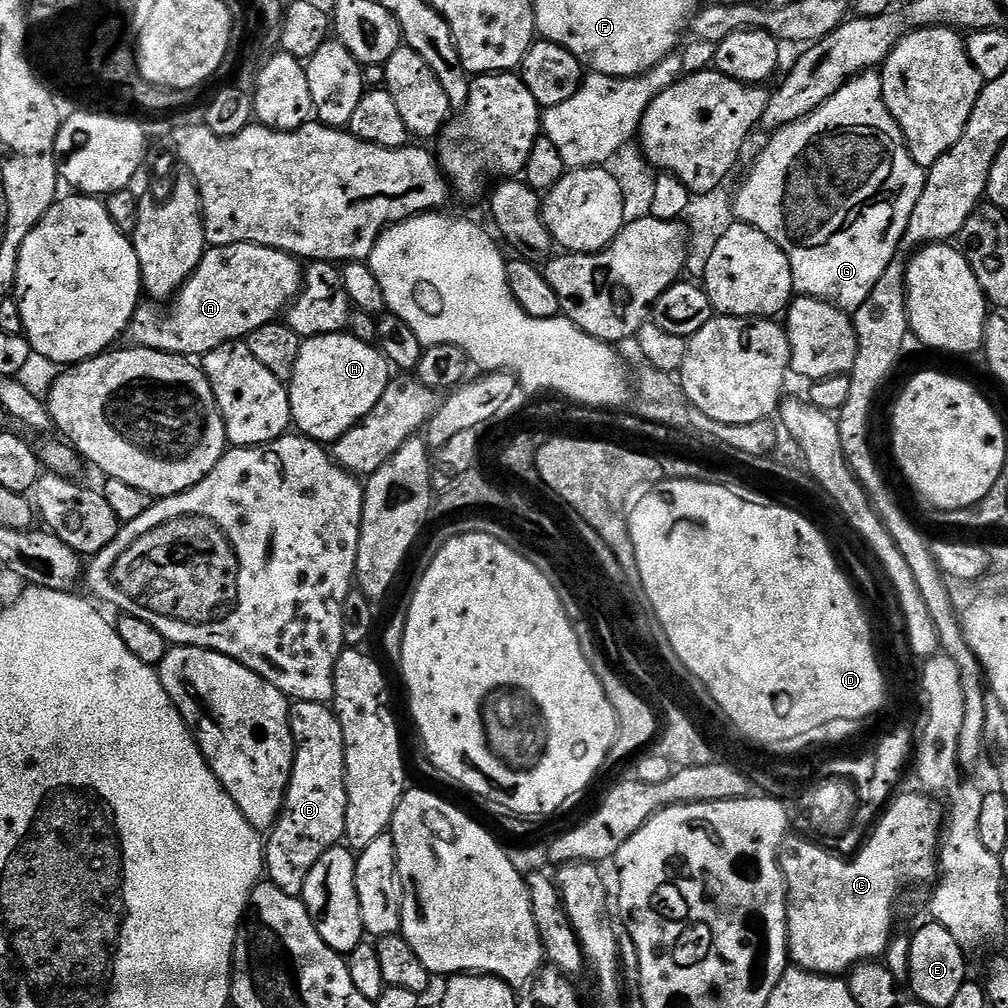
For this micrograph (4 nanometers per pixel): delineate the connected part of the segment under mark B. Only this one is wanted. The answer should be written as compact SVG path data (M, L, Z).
M295 701L288 713L292 727L292 772L284 794L284 806L267 829L264 866L267 879L291 896L304 891L304 876L325 848L335 845L344 830L344 739L342 726L328 704Z

